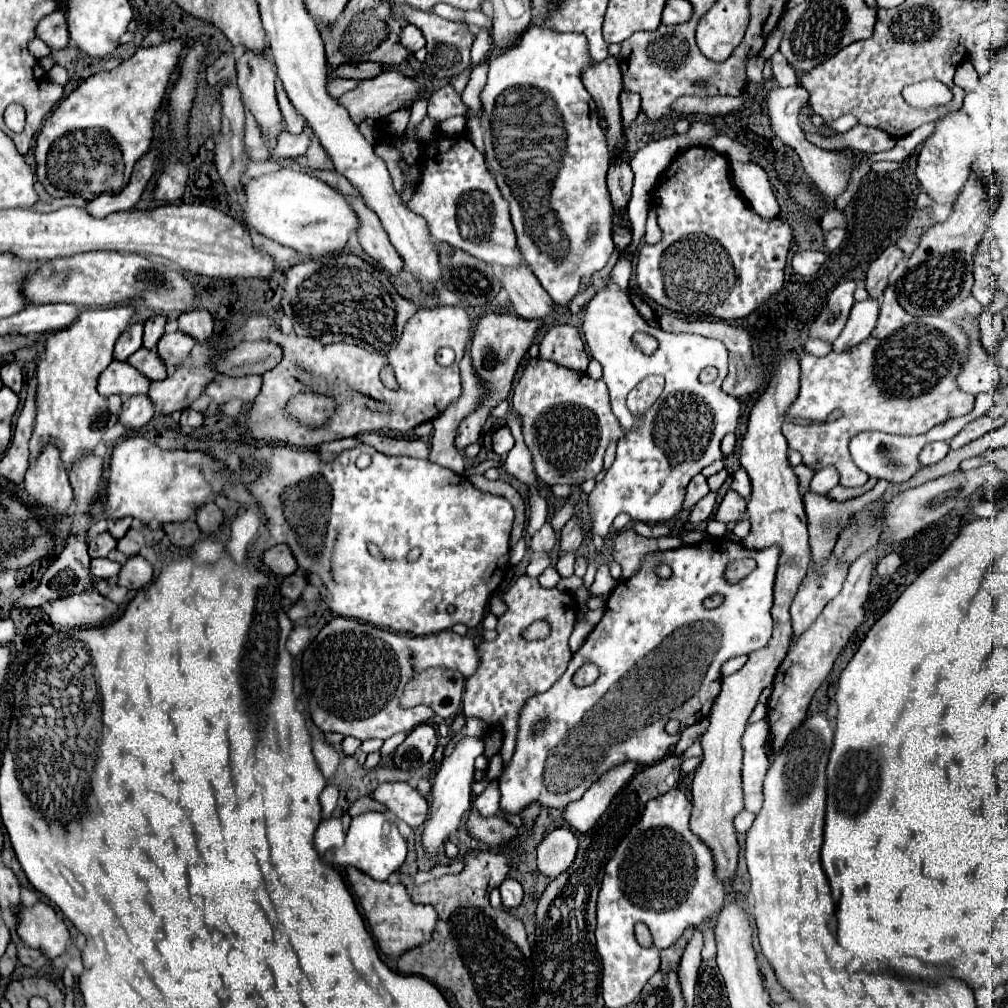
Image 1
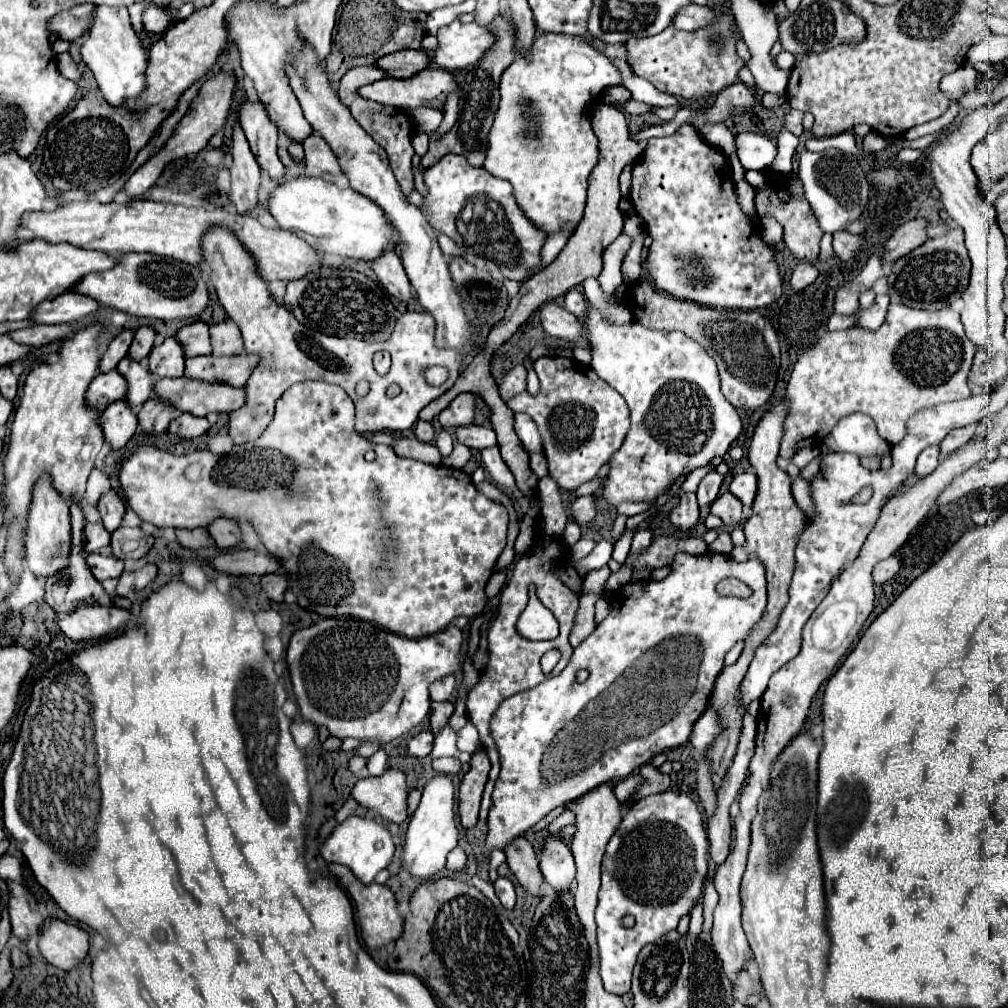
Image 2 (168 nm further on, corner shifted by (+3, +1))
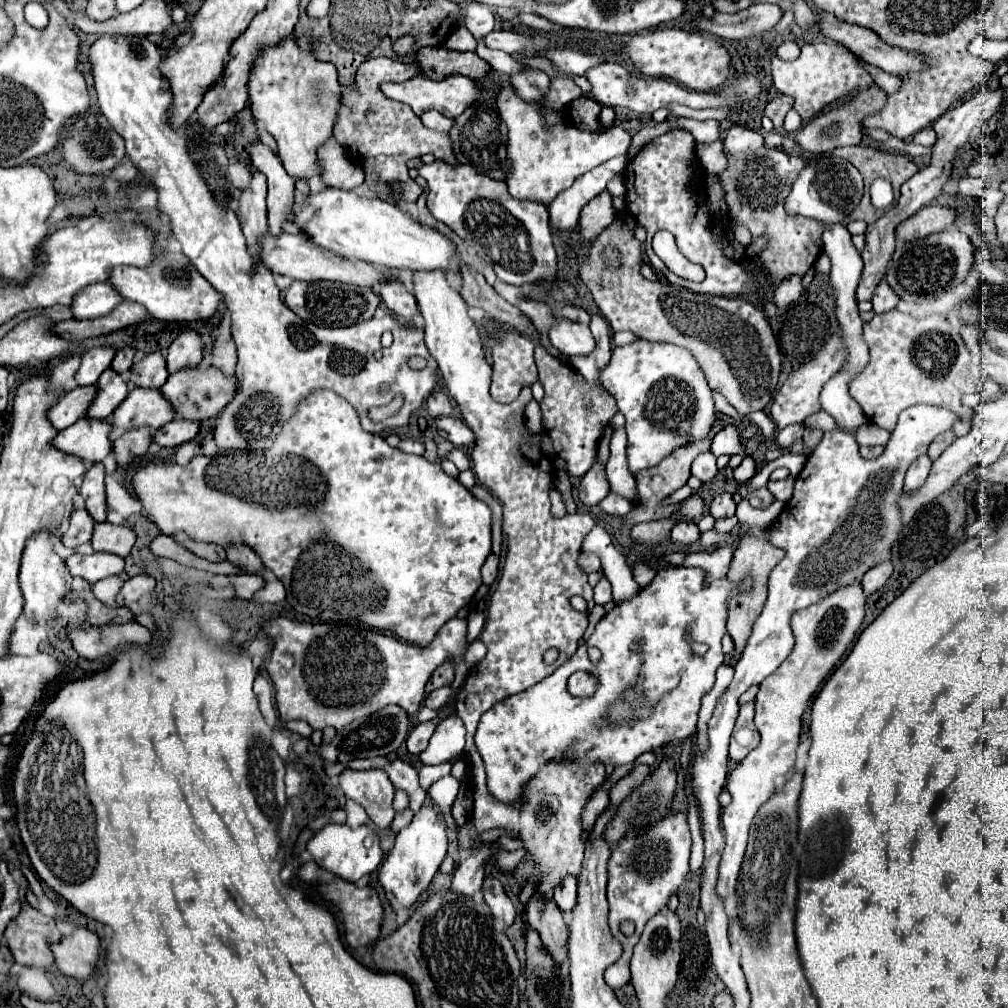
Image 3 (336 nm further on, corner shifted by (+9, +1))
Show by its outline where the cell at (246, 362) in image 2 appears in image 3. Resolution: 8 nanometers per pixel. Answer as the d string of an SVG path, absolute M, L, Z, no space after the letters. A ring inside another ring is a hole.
M208 367L206 371L200 369L184 369L180 373L174 373L168 377L164 387L160 387L160 393L170 401L176 415L188 419L188 421L206 421L210 417L216 417L234 397L238 381L236 377L224 377L220 369Z

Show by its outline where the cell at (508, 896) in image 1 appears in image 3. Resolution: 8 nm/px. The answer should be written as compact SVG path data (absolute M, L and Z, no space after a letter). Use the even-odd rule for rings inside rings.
M484 879L482 893L484 893L486 905L492 911L492 917L502 919L506 923L506 927L510 927L516 919L516 909L512 905L512 901L508 899L508 895L504 893L502 883L498 879Z

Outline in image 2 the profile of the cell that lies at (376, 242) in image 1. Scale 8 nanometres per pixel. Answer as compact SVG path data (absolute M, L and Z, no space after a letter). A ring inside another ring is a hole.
M394 245L386 247L386 251L374 259L374 273L378 277L378 281L388 289L390 295L408 301L410 299L410 281L408 275L404 273L402 261L394 249Z

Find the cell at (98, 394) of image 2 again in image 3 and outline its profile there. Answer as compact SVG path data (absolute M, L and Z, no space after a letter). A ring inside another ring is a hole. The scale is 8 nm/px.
M96 385L90 387L74 387L72 391L64 393L56 405L48 411L48 421L58 429L66 429L72 421L78 421L88 411L92 399L96 397Z

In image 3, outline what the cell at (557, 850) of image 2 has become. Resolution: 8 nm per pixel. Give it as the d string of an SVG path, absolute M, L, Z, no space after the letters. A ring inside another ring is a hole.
M566 877L562 881L562 885L556 887L554 891L554 901L560 907L560 911L570 913L576 907L576 899L578 899L578 885L574 877Z

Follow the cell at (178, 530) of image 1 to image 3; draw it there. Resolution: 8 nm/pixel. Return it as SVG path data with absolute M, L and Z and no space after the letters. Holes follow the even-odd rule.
M188 539L188 541L184 543L184 547L190 549L194 555L198 555L198 557L202 557L202 559L208 559L208 561L224 561L224 559L226 559L224 547L214 545L214 543L198 543L198 541Z

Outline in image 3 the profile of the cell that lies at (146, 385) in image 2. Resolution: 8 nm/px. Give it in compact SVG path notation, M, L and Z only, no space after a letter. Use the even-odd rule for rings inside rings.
M106 369L98 379L96 401L92 401L92 409L88 409L86 417L104 417L108 419L112 411L124 401L128 395L128 383L114 373L114 369Z

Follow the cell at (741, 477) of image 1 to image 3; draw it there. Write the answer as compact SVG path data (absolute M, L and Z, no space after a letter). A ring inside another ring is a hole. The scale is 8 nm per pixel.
M740 485L738 493L740 495L748 495L750 497L750 505L756 507L756 509L766 509L766 507L770 507L774 503L774 495L766 487L762 487L762 489L748 489L748 485Z

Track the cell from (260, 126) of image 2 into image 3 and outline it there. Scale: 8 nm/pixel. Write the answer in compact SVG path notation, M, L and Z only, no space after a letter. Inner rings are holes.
M262 143L252 145L252 165L266 175L268 181L268 227L270 235L284 233L284 225L294 217L294 179L286 173L284 165Z

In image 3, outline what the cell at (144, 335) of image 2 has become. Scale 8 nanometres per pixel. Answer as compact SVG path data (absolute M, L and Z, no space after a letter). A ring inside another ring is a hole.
M124 347L124 349L120 349L116 355L114 355L114 361L112 361L112 369L116 371L116 373L128 373L130 371L130 367L132 367L132 357L134 357L134 349L130 349L130 347Z

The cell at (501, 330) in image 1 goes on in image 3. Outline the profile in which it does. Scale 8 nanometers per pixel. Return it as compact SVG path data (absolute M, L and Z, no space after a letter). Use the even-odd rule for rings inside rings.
M434 391L434 393L428 397L426 407L428 407L428 413L430 413L432 417L450 415L450 413L452 413L452 405L450 405L448 395L444 395L444 393L440 393L440 391Z

